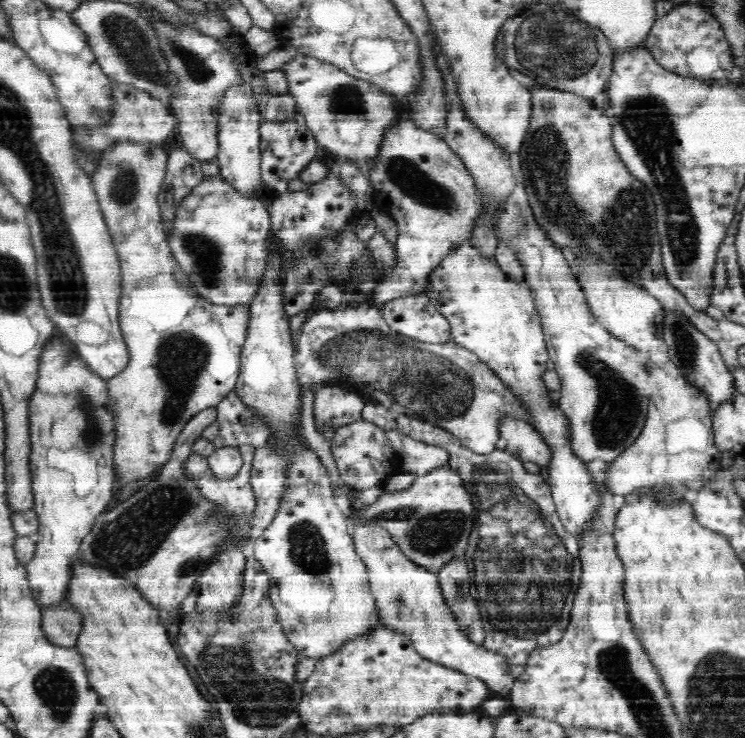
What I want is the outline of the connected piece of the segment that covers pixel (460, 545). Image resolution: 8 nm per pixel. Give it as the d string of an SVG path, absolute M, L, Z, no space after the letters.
M448 466L437 468L430 472L418 475L418 478L404 490L386 491L375 496L369 503L356 504L351 502L343 513L343 518L348 520L350 527L353 524L375 525L391 539L396 549L404 554L406 559L414 562L418 567L426 568L435 574L438 570L456 557L464 557L466 552L466 543L468 543L470 531L474 526L474 507L471 504L470 496L459 476Z

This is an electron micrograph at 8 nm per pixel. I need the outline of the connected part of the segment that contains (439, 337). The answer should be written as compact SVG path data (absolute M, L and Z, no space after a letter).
M426 292L397 296L381 307L388 326L402 334L430 344L450 344L452 325L438 312Z

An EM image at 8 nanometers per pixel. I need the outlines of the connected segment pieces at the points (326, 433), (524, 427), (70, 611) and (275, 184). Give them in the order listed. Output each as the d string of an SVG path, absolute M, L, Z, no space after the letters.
M342 388L317 389L311 404L311 420L315 432L331 441L336 430L362 419L364 402L360 395Z
M506 418L502 422L500 436L507 441L505 447L510 450L519 450L522 461L536 462L545 472L549 460L549 450L543 446L542 439L535 434L535 430L526 420Z
M70 597L56 608L41 608L42 629L50 641L63 647L76 647L80 634L85 630L83 613Z
M286 120L282 124L262 122L261 126L261 171L267 188L272 189L279 196L288 196L295 192L290 188L294 180L302 176L302 172L314 162L318 154L318 146L314 136L301 121Z

